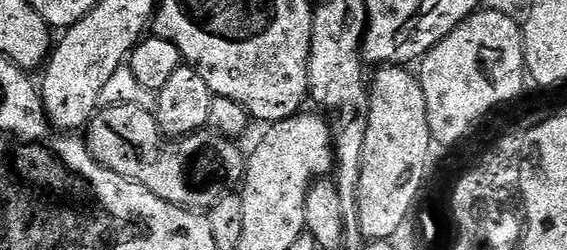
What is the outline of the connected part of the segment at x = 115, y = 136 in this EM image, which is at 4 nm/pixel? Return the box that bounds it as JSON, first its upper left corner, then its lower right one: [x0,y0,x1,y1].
[86,103,246,210]

